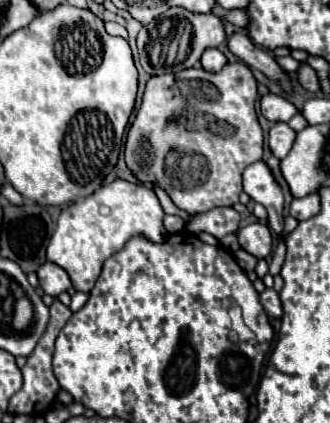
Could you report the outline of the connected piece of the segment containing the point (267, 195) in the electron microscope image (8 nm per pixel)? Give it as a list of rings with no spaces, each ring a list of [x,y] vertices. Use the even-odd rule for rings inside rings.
[[[260,160],[250,164],[244,174],[242,174],[242,184],[244,192],[254,200],[260,202],[268,210],[268,224],[270,228],[284,238],[284,216],[282,216],[282,206],[284,206],[284,196],[280,186],[276,184],[272,172],[268,166]]]

